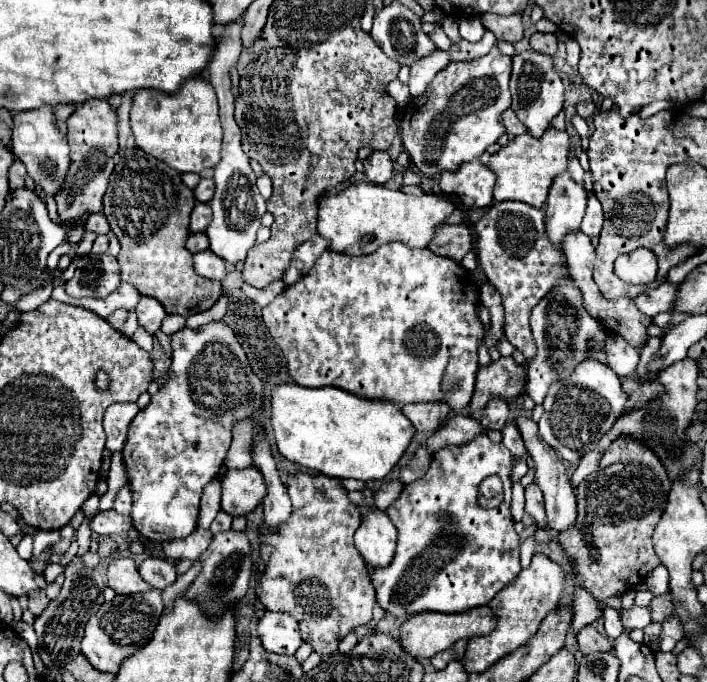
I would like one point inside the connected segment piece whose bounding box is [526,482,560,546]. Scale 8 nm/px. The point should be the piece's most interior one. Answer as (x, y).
(534, 502)

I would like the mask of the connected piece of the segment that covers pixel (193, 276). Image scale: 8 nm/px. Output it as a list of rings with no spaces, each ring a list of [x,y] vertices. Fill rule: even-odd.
[[[126,148],[120,152],[120,160],[110,176],[108,190],[104,194],[104,216],[110,224],[110,230],[120,240],[120,254],[116,256],[120,262],[122,280],[136,286],[142,296],[152,296],[162,302],[168,314],[182,314],[192,316],[198,312],[204,312],[216,304],[216,300],[222,294],[220,282],[204,280],[196,274],[192,268],[192,252],[184,248],[184,240],[190,236],[188,220],[192,214],[192,208],[196,206],[196,198],[192,196],[192,188],[188,188],[182,182],[182,174],[174,168],[168,168],[168,164],[144,154],[140,148]]]

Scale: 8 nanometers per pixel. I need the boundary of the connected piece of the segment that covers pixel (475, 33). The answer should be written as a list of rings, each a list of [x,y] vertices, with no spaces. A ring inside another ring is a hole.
[[[468,16],[460,20],[460,36],[468,42],[478,42],[484,34],[484,26],[478,16]]]

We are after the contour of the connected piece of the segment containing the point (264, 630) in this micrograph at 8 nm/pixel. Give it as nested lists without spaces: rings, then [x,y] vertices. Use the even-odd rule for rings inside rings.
[[[266,612],[258,622],[258,636],[262,646],[274,654],[294,654],[300,644],[300,624],[288,612]]]

